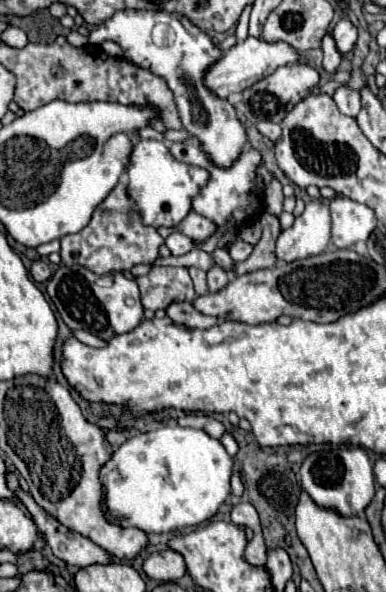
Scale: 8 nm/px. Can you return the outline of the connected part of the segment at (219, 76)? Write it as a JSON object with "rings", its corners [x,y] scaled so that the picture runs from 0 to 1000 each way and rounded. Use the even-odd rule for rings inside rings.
{"rings":[[[640,64],[630,71],[614,71],[604,81],[593,81],[573,101],[562,101],[562,108],[552,108],[552,115],[541,115],[541,122],[531,122],[531,145],[562,162],[562,166],[593,166],[609,155],[630,155],[635,149],[655,145],[661,139],[671,139],[676,132],[697,128],[712,115],[738,111],[738,108],[759,108],[775,101],[775,88],[764,81],[754,81],[738,71],[712,71],[697,74],[687,68],[671,64]]]}

